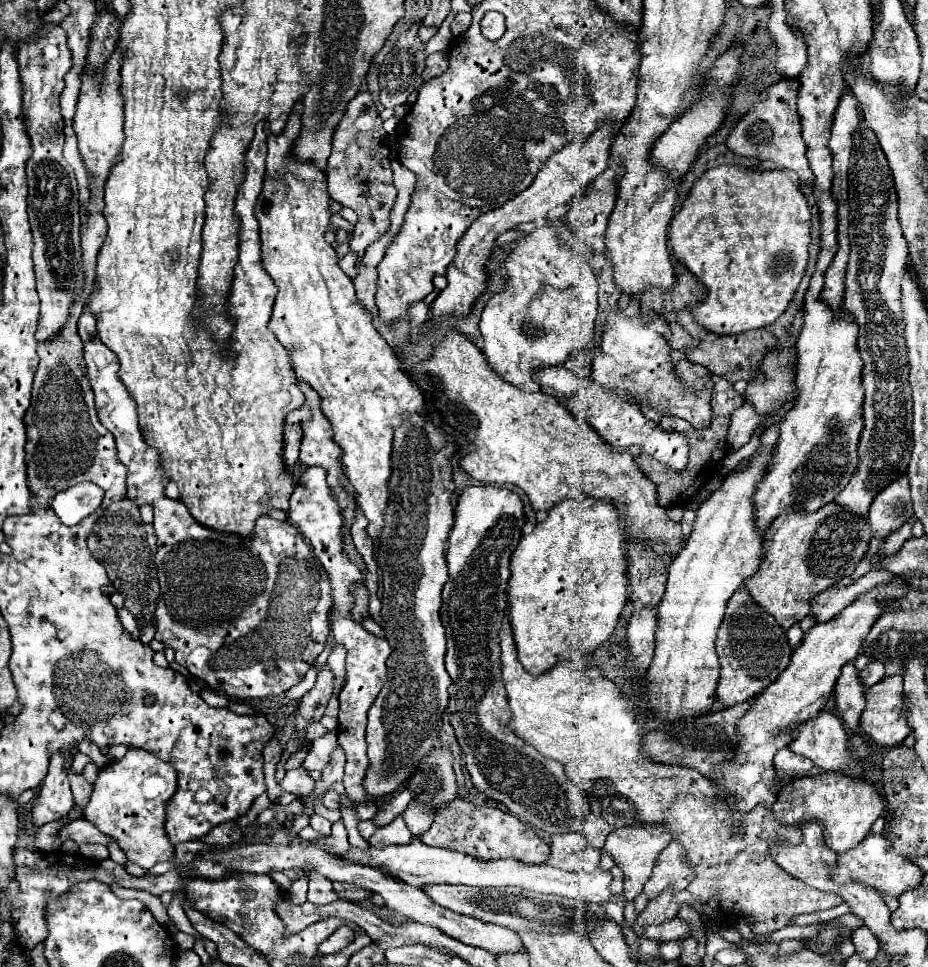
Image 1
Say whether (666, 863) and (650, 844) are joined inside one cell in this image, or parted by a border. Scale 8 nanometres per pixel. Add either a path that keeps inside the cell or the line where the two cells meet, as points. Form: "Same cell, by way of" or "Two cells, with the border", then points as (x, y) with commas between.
Two cells, with the border (643, 892), (644, 885), (652, 876), (658, 855), (673, 840)

